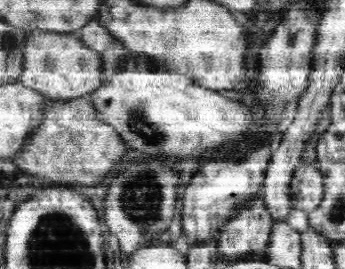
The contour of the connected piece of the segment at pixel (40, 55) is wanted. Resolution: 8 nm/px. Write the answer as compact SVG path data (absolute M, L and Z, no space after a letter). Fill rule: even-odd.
M34 29L29 33L25 64L19 79L52 100L75 100L99 90L108 79L103 67L105 59L94 47L88 47L78 33Z

